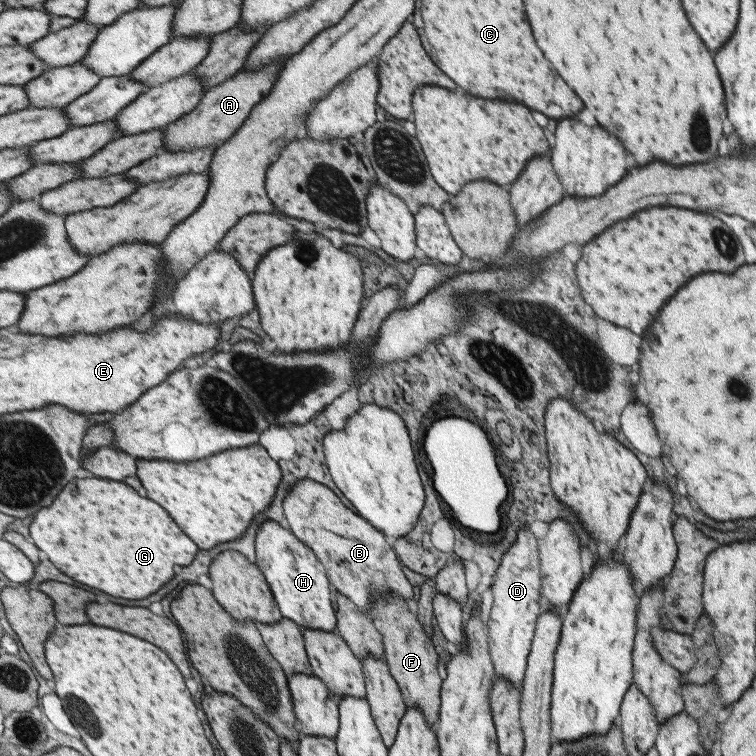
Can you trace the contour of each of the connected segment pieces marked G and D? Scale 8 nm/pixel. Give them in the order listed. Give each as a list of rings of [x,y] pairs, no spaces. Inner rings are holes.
[[[103,478],[71,482],[53,506],[36,512],[29,532],[43,554],[49,554],[48,559],[67,576],[127,600],[143,600],[159,592],[177,576],[181,566],[194,563],[201,549],[163,506],[143,498],[125,482]],[[119,522],[129,532],[123,530],[119,536]],[[121,540],[127,540],[127,544],[121,544]]]
[[[527,526],[517,532],[515,542],[500,557],[495,577],[495,582],[490,582],[493,602],[486,622],[494,678],[510,682],[519,689],[537,630],[539,586],[542,586],[538,544]]]

